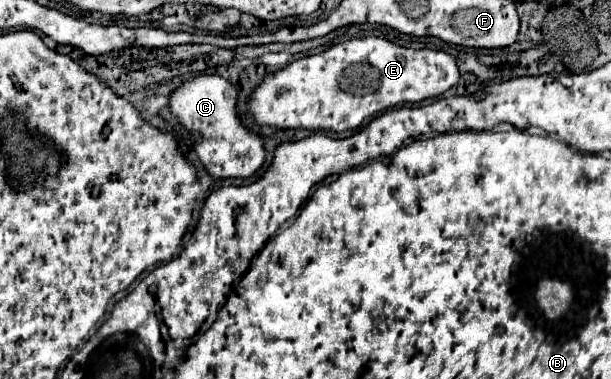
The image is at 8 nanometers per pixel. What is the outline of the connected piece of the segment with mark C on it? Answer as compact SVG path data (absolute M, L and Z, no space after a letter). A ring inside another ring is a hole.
M199 75L171 93L169 109L179 117L185 129L201 137L195 153L213 177L249 177L265 163L265 141L259 133L249 131L237 113L239 93L227 79L219 75Z

